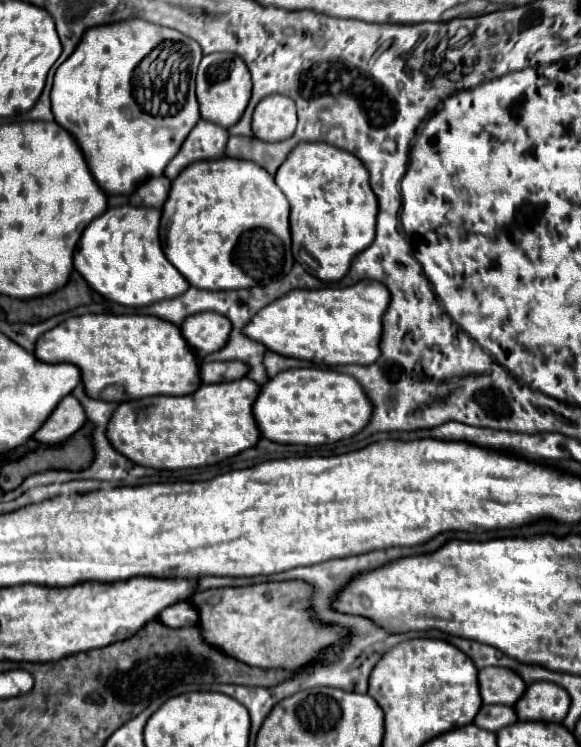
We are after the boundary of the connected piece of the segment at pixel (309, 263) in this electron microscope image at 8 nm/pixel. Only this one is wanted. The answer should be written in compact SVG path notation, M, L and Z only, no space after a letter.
M299 143L277 169L275 183L291 205L291 253L295 261L319 281L339 281L349 271L353 257L375 239L377 197L369 187L365 165L355 155L327 143Z

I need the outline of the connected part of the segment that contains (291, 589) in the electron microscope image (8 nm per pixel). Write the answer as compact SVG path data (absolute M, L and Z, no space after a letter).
M269 581L247 587L199 591L191 603L199 609L199 625L207 643L253 667L295 669L309 663L317 651L347 637L347 629L323 625L313 617L313 593L313 585L305 581Z

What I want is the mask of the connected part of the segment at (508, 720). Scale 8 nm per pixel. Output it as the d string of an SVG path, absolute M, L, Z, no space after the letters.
M483 705L475 717L475 725L489 731L499 731L517 721L515 709L509 705Z

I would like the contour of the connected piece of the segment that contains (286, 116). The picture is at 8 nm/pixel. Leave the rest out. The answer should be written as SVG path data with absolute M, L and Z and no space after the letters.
M269 95L253 113L253 135L267 143L285 141L293 135L297 125L295 103L285 95Z

